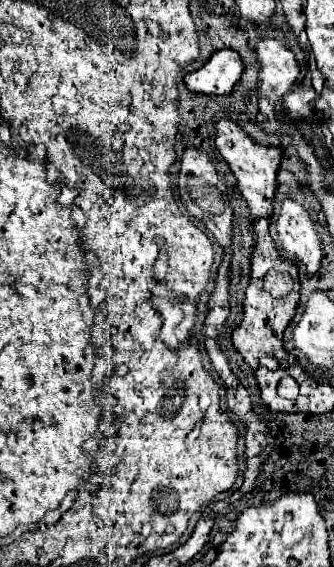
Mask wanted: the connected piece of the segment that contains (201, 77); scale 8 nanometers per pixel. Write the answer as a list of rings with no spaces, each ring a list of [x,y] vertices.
[[[218,49],[210,55],[210,59],[200,69],[186,73],[184,83],[190,91],[196,91],[196,93],[224,95],[232,91],[242,71],[244,67],[236,51]]]

